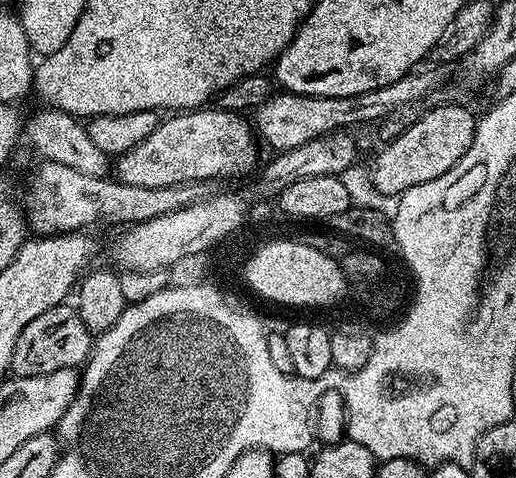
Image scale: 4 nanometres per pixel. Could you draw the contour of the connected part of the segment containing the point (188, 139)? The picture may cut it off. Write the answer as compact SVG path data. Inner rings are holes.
M205 106L169 116L172 116L169 120L168 117L161 119L150 138L115 157L115 179L130 186L147 188L204 184L208 180L220 180L223 176L240 176L257 167L258 137L243 115L225 112L219 106Z

